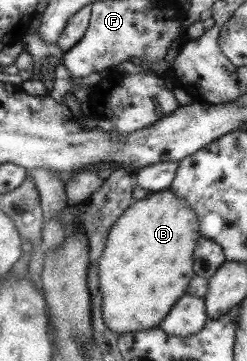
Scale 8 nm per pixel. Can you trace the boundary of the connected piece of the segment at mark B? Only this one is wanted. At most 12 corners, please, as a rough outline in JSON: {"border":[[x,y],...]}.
{"border":[[139,199],[99,261],[104,323],[160,327],[196,277],[197,212]]}

